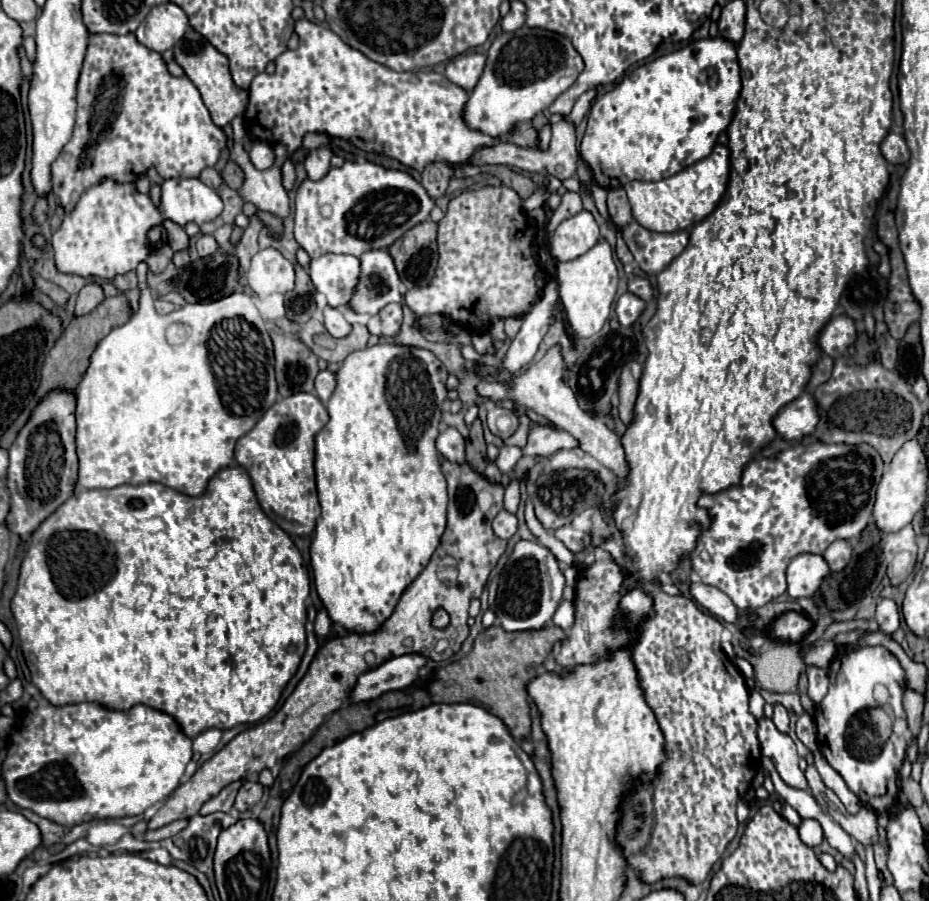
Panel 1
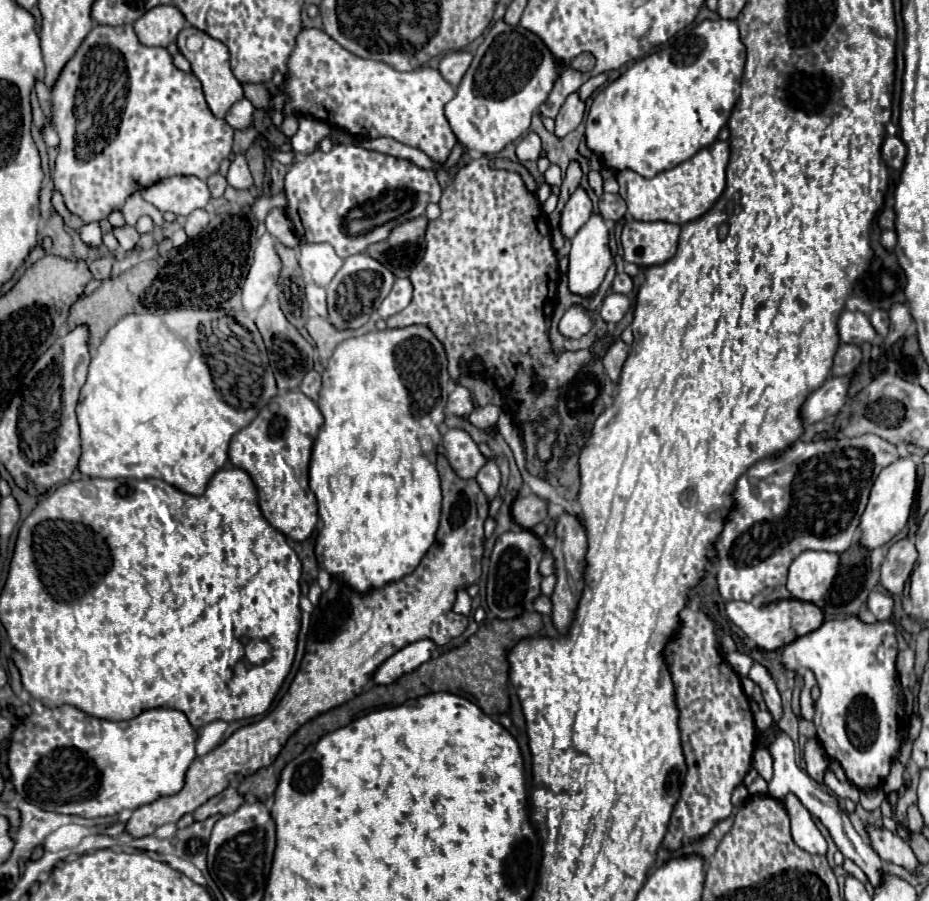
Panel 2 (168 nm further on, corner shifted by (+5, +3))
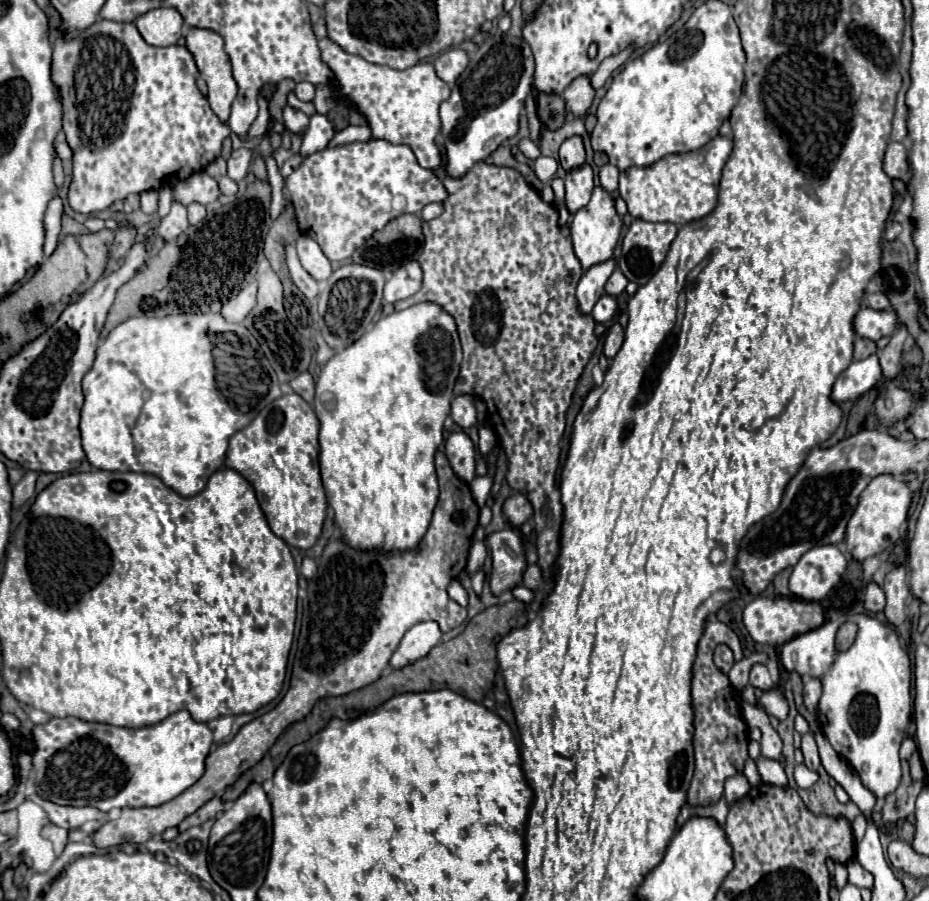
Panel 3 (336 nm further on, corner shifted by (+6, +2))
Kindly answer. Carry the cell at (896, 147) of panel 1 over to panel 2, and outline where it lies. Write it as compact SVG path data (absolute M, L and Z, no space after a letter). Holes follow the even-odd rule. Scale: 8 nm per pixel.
M887 136L885 142L883 142L883 160L889 168L893 170L901 170L903 168L903 162L905 162L905 154L907 154L907 148L903 144L903 140L899 136Z

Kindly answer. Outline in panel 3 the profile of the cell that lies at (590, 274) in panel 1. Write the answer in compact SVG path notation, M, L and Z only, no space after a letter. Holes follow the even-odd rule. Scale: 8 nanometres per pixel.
M596 187L592 193L592 199L586 207L582 207L576 215L574 215L574 223L570 229L572 235L572 245L574 245L574 253L582 265L582 271L588 271L590 267L604 263L612 257L614 247L618 243L620 237L620 229L622 229L622 221L614 209L614 199L618 197L618 193L608 193L602 187Z

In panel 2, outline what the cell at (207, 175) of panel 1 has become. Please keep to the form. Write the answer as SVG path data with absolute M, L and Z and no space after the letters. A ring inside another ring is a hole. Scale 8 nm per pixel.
M213 174L213 176L207 180L207 184L209 184L209 190L211 190L213 198L221 198L223 192L225 192L225 188L227 188L227 180L225 180L225 176L221 176L221 174Z

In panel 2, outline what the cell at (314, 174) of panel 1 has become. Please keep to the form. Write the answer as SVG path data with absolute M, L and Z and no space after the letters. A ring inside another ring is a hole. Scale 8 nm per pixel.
M301 118L297 132L289 138L289 142L295 152L305 156L305 154L311 154L313 150L317 150L319 142L329 134L331 134L331 130L325 122L319 122L313 118Z

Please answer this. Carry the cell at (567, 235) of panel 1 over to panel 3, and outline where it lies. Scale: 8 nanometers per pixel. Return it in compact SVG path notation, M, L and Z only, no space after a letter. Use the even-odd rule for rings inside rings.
M584 165L576 171L566 173L564 183L566 183L566 209L570 215L574 215L582 207L586 207L586 203L590 201L590 195L594 189L592 169Z

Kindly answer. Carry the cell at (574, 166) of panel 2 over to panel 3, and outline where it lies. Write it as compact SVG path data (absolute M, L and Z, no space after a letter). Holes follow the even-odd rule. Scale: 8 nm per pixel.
M570 137L560 147L560 165L564 171L574 171L584 165L584 145L580 137Z

